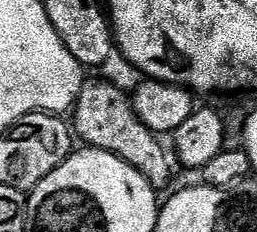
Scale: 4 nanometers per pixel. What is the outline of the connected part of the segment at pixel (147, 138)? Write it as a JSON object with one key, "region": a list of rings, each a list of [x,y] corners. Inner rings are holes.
{"region":[[[98,80],[95,84],[90,82],[83,83],[82,89],[78,94],[78,101],[74,103],[72,109],[72,132],[75,137],[82,139],[83,145],[99,148],[108,154],[116,154],[116,158],[120,158],[124,162],[128,162],[128,166],[132,166],[136,170],[140,170],[140,174],[144,174],[144,178],[148,180],[155,190],[162,190],[162,187],[170,180],[170,160],[172,164],[172,156],[166,153],[166,148],[161,144],[159,137],[152,131],[148,130],[134,110],[131,97],[126,96],[114,84],[105,84],[104,81]]]}

